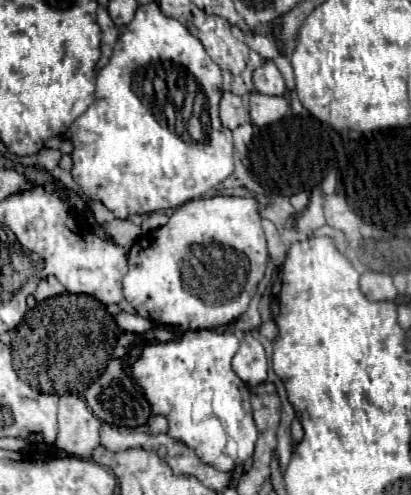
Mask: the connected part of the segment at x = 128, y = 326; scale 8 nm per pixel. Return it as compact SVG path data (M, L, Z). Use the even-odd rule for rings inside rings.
M120 312L116 316L116 324L124 330L124 332L132 332L132 334L146 334L152 330L152 322L148 318L142 318L138 314L126 314L126 312Z

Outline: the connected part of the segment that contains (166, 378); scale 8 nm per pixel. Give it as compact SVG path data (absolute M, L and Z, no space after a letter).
M188 330L176 340L146 344L142 350L142 356L130 368L132 378L140 384L140 388L148 396L152 412L166 416L168 436L192 448L204 464L214 468L218 468L218 420L224 424L224 432L228 438L224 450L232 458L230 470L234 468L234 462L244 464L248 458L252 458L254 444L258 438L256 426L252 420L252 408L250 408L250 390L232 370L232 358L238 350L238 344L240 342L232 332L218 334L212 330Z

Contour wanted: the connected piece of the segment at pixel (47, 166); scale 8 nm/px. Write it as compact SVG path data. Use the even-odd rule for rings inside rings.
M42 148L38 154L36 154L36 160L38 160L38 166L44 168L44 170L54 170L60 162L60 150L52 150L52 148Z

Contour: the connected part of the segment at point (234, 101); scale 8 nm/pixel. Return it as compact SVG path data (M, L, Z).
M224 92L222 100L220 100L220 120L226 128L234 130L240 124L244 124L248 118L248 110L242 104L242 98L232 94L232 92Z

